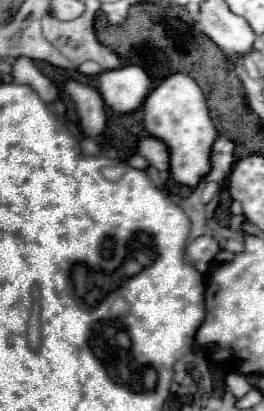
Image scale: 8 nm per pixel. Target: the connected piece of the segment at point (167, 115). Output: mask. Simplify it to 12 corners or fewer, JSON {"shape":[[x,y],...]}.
{"shape":[[185,73],[143,103],[171,177],[195,187],[217,139],[207,101]]}

